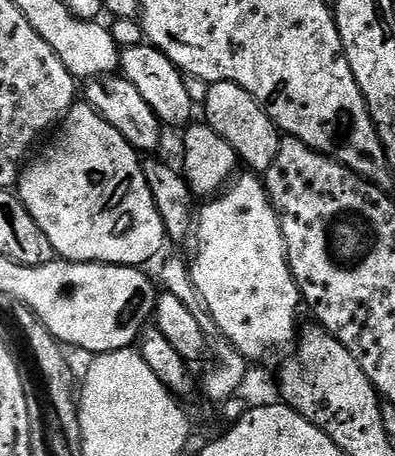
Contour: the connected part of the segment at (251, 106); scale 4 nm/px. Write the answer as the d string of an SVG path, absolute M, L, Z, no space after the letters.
M230 82L212 83L207 92L207 100L203 104L205 110L204 121L216 133L227 140L231 148L237 153L238 159L245 162L250 171L264 172L275 164L275 156L279 156L282 133L277 125L269 119L267 112L243 88Z

